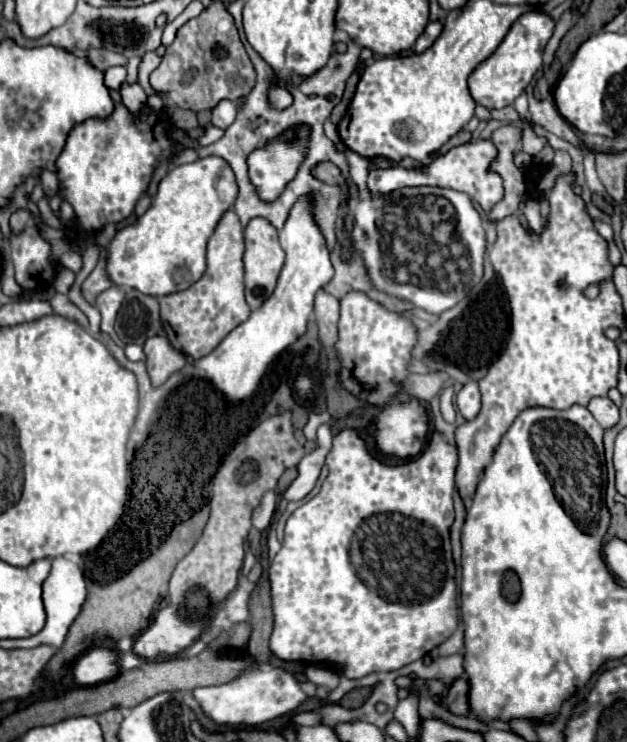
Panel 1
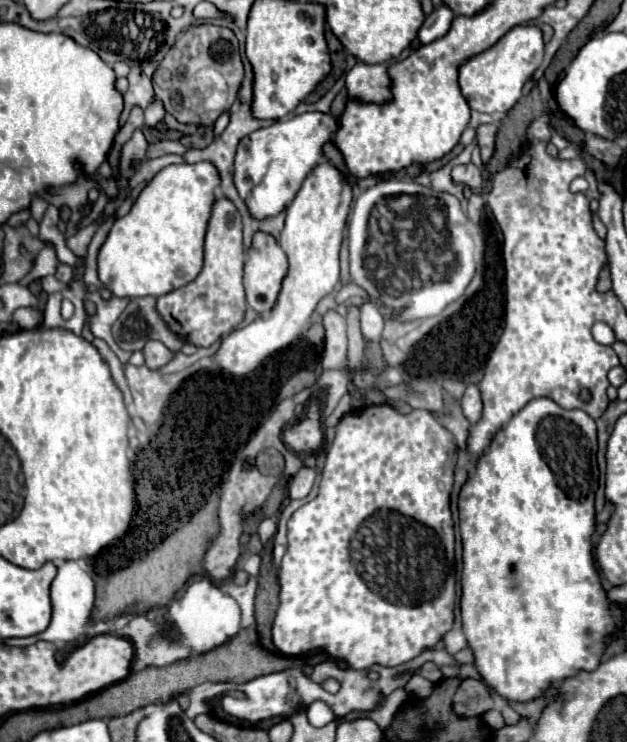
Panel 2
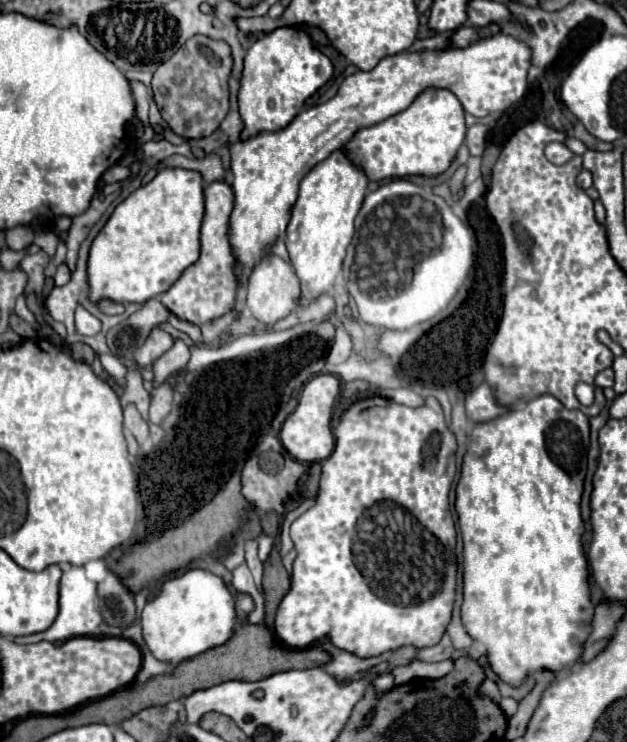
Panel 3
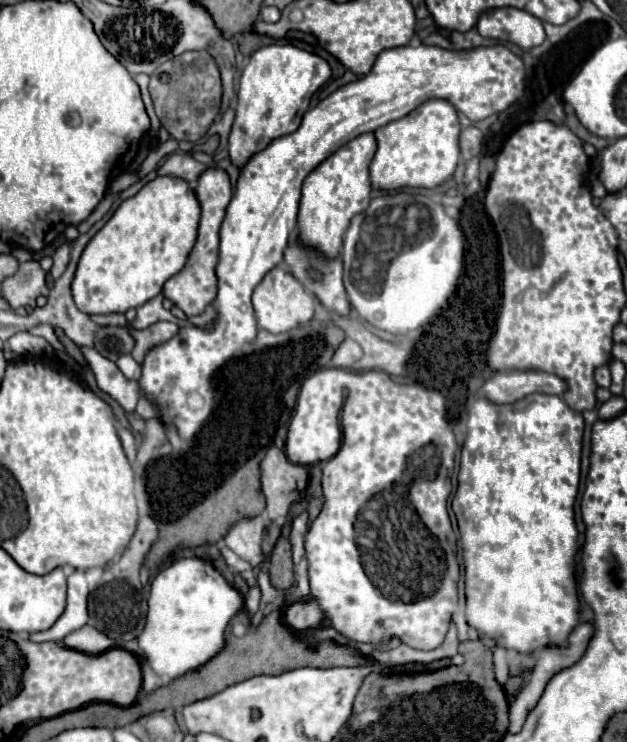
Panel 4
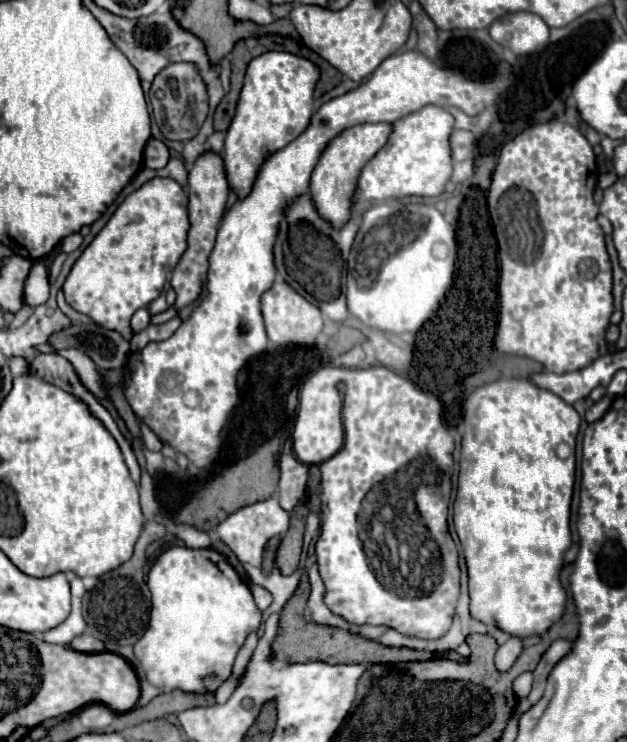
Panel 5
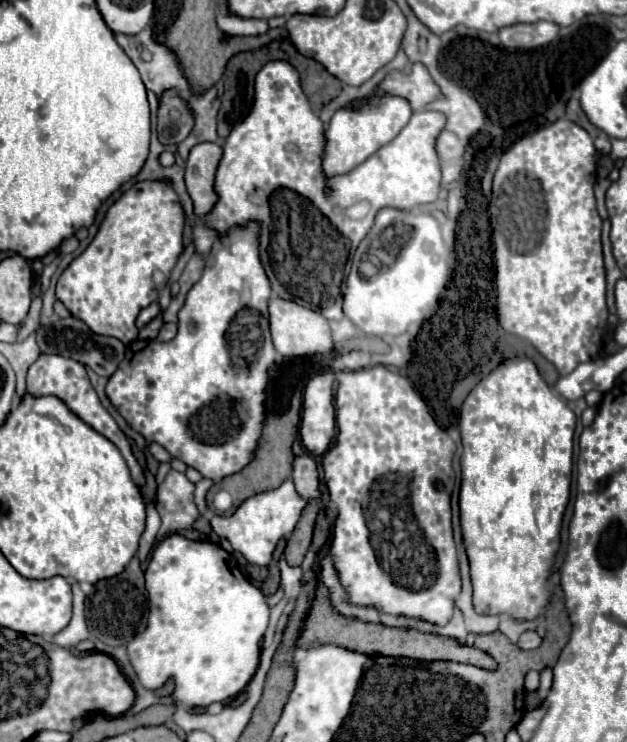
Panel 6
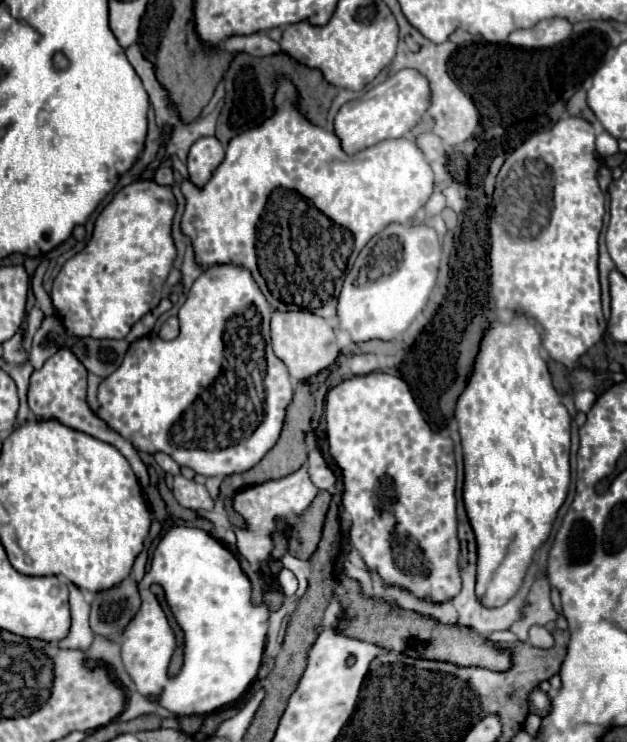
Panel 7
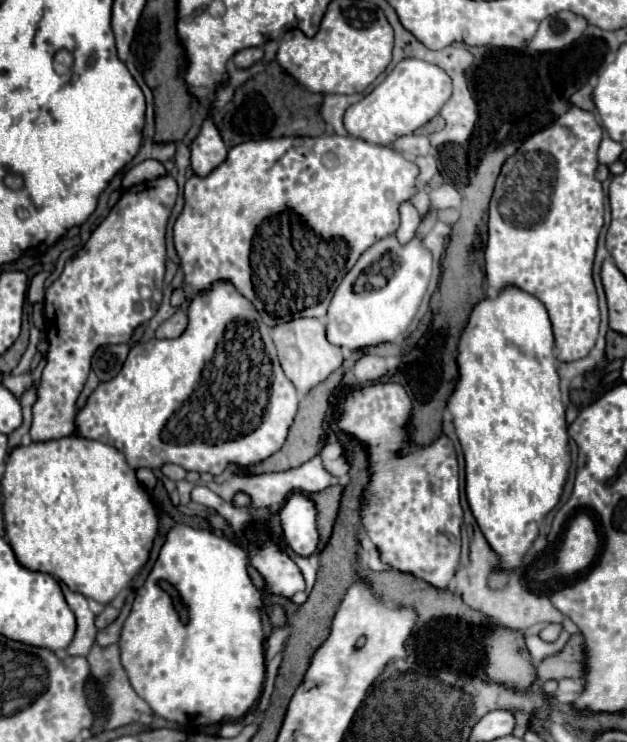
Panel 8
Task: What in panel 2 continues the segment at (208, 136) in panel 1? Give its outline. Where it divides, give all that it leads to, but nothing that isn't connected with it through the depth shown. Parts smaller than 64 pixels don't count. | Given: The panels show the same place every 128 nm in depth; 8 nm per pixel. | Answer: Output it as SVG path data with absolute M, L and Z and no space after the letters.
M162 140L154 144L150 144L146 152L146 160L161 157L166 154L179 154L182 155L188 150L187 147L182 145L179 141Z

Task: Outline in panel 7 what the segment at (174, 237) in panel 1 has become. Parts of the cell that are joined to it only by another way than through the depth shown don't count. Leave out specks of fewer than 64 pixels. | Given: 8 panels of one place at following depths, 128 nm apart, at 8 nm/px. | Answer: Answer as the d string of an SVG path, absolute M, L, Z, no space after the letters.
M136 180L122 188L114 200L102 210L94 224L90 242L82 252L72 256L56 276L52 284L52 304L56 316L72 336L90 338L126 338L132 324L136 324L144 314L152 312L162 300L164 280L168 278L170 266L176 258L176 248L170 236L174 218L174 194L170 186L160 186L154 180Z

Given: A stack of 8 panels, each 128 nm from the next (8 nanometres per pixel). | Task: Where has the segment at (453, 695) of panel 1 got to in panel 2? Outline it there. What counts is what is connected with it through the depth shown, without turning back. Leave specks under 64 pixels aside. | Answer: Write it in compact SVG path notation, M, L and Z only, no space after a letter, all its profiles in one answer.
M466 678L454 694L454 712L458 716L478 716L494 708L492 690L474 678Z

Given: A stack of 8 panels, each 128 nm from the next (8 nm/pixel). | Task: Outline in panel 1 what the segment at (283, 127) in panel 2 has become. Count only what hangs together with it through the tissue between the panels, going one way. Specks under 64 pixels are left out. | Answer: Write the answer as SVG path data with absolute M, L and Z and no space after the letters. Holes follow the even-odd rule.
M296 126L296 130L286 130L248 154L248 178L262 202L274 202L284 192L286 184L296 178L298 168L304 162L304 138L308 138L308 126ZM296 138L300 138L300 142L296 142Z

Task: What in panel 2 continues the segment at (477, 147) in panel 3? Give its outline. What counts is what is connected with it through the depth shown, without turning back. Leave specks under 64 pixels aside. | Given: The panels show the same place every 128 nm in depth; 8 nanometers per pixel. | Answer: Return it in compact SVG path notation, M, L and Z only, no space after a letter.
M482 124L476 128L476 142L480 146L480 154L482 154L484 164L494 154L494 138L496 138L496 126L494 124Z

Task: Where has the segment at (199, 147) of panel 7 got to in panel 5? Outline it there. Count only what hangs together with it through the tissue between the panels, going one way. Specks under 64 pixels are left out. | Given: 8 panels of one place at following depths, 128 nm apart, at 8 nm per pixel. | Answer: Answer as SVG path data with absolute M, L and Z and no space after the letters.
M206 152L196 158L192 170L188 172L188 194L190 194L190 204L188 204L188 214L190 214L190 230L188 230L188 248L182 254L178 266L172 272L170 284L176 290L176 306L182 308L190 302L194 302L202 290L202 284L206 280L206 270L208 270L208 254L214 248L216 232L218 232L218 222L224 212L224 204L228 198L228 182L224 174L224 164L220 154L216 152Z

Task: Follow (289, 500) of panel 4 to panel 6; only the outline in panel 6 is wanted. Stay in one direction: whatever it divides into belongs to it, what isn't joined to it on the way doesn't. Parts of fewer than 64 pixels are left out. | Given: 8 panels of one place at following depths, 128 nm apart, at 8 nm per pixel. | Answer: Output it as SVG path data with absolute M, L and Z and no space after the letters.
M304 452L294 460L294 472L292 478L296 482L296 490L306 498L318 498L320 496L320 478L318 478L318 466L312 458L312 454Z

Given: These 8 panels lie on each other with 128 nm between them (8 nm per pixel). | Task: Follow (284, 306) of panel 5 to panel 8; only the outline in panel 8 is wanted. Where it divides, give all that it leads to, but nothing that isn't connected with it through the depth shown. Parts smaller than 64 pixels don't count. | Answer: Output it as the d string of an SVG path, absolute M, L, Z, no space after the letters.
M296 318L272 328L272 340L278 350L278 358L284 374L294 384L300 396L308 394L314 386L324 382L334 370L342 366L342 350L326 340L324 322L318 318Z

